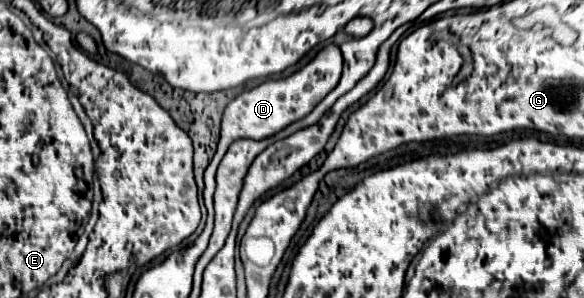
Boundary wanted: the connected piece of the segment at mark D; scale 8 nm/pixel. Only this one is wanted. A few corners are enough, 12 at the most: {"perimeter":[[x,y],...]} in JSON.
{"perimeter":[[325,46],[301,70],[229,102],[205,170],[235,138],[263,140],[305,118],[339,82],[341,50]]}

